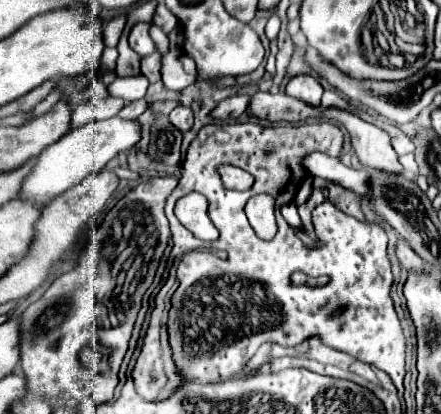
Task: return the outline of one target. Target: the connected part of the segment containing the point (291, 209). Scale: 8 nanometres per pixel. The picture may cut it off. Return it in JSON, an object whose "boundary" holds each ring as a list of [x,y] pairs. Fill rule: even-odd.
{"boundary":[[[293,201],[281,205],[281,215],[285,217],[285,221],[287,221],[291,227],[299,227],[299,225],[301,225],[301,219],[299,219],[299,215],[297,215],[297,205],[295,205]]]}

